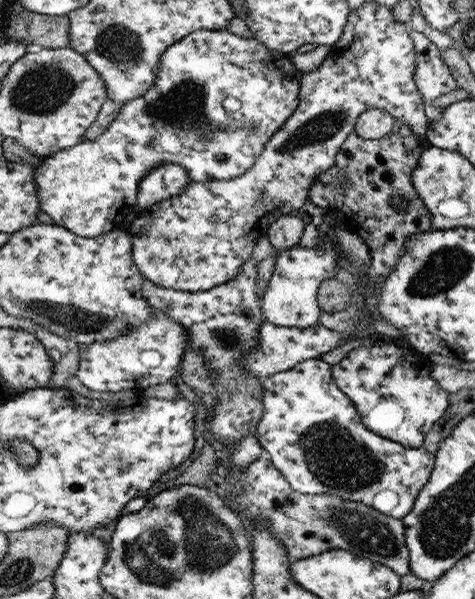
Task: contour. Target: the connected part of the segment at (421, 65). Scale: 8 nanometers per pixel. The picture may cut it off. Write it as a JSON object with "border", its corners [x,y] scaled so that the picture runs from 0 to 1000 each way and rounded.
{"border":[[[865,43],[861,50],[876,72],[876,142],[886,164],[895,167],[895,184],[903,184],[903,202],[916,207],[928,199],[928,182],[916,180],[909,170],[928,164],[933,157],[954,154],[966,144],[966,137],[920,77],[893,57],[867,50]]]}

